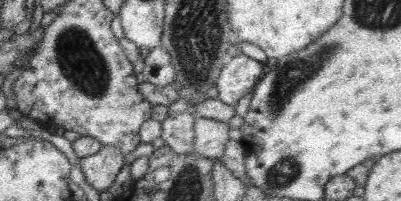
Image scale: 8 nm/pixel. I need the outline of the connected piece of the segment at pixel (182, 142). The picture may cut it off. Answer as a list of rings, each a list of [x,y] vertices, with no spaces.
[[[188,110],[181,114],[167,116],[167,119],[163,120],[160,137],[178,155],[191,154],[203,158],[206,156],[194,151],[194,118]]]

